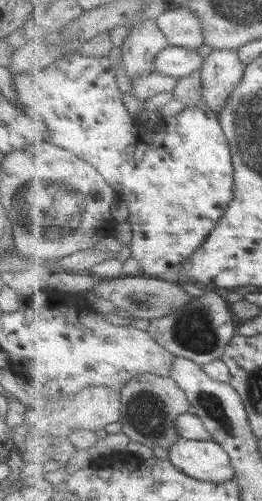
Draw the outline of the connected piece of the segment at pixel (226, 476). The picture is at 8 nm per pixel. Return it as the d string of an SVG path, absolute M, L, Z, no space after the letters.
M183 439L169 453L181 471L201 481L227 483L236 478L232 455L218 441Z

